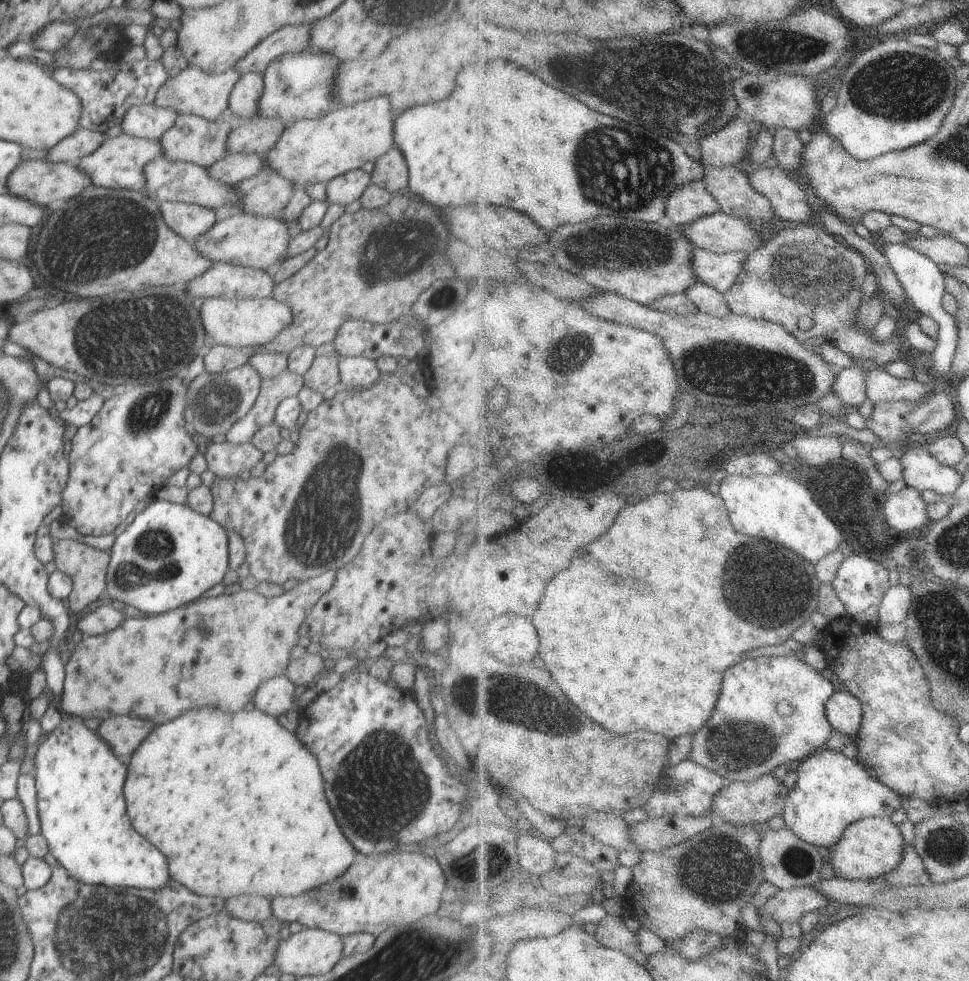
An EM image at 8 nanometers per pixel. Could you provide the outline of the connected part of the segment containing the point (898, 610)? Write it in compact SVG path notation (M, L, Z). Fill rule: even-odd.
M898 583L888 591L881 610L881 626L908 620L914 600L913 586Z

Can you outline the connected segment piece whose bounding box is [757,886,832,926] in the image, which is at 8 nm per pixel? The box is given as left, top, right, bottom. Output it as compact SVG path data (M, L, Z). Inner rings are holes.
M794 887L787 891L780 890L770 898L757 913L761 920L783 922L799 922L811 912L828 906L832 901L819 889L814 887Z

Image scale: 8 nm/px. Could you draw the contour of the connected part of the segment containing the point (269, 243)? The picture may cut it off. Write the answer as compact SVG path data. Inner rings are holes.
M241 212L226 218L226 220L216 221L204 234L197 236L192 244L197 253L211 263L228 263L239 267L273 271L278 268L278 264L286 260L288 243L290 241L288 227L281 216L261 217L258 215L245 215Z

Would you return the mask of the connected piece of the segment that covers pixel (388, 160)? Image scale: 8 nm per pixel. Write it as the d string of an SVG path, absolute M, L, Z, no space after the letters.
M392 146L375 160L374 169L370 174L371 184L382 187L393 195L398 194L399 190L408 187L408 173L404 155L396 146Z

